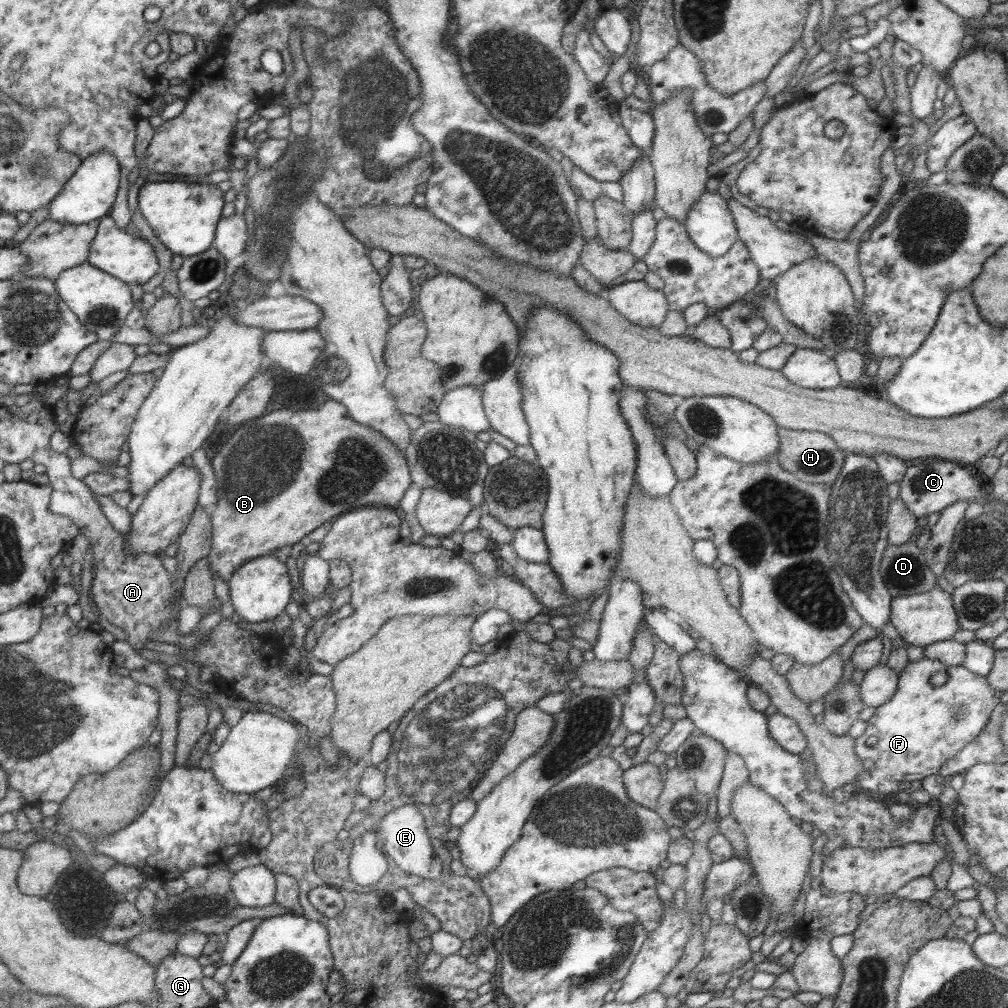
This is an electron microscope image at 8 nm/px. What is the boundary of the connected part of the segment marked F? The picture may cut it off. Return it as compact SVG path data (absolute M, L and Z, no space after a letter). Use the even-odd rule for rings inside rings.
M922 657L915 662L908 662L897 676L897 688L892 698L876 706L868 719L866 729L854 740L854 753L860 762L871 760L873 767L854 776L856 789L891 794L900 789L899 782L921 780L935 774L940 766L951 758L959 749L971 742L983 730L994 706L999 704L995 690L986 682L986 678L971 674L962 664L947 666L937 660Z

